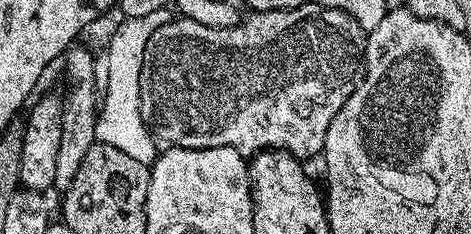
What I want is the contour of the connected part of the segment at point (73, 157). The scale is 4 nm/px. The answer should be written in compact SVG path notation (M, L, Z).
M81 45L68 48L63 56L64 71L68 74L68 92L62 95L64 112L62 113L62 141L58 141L58 161L54 161L54 187L57 192L64 192L74 181L74 173L86 158L90 145L98 142L96 137L96 117L98 114L98 96L95 91L95 61L97 56L91 54Z

